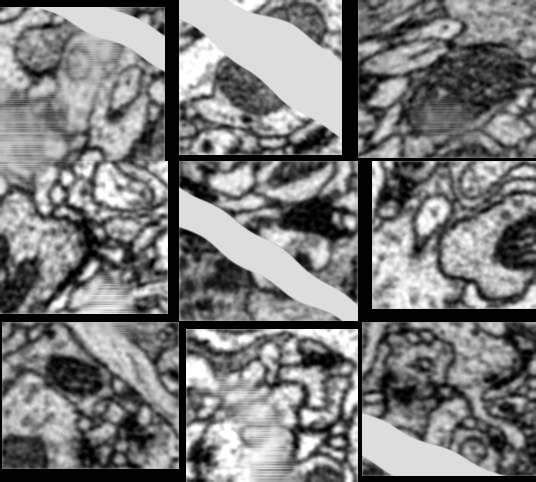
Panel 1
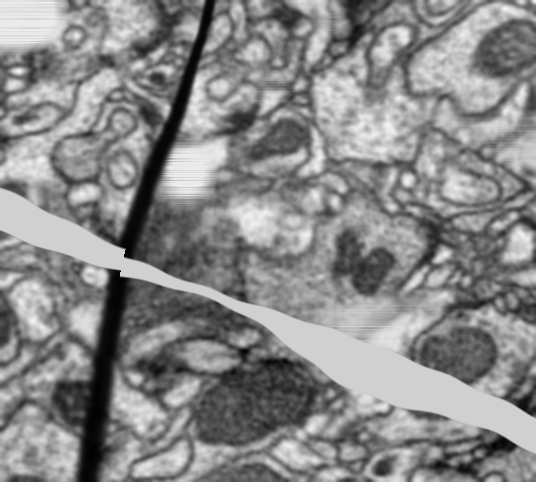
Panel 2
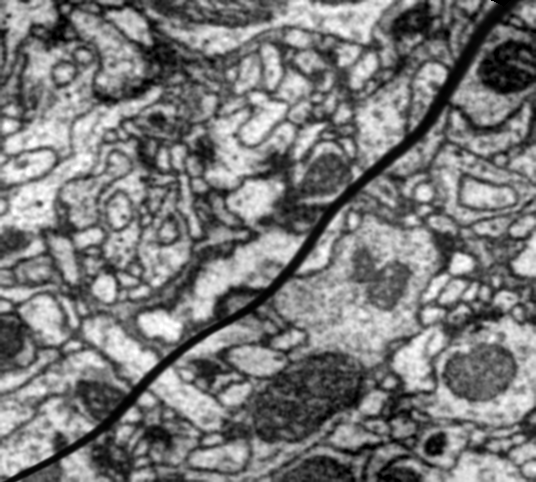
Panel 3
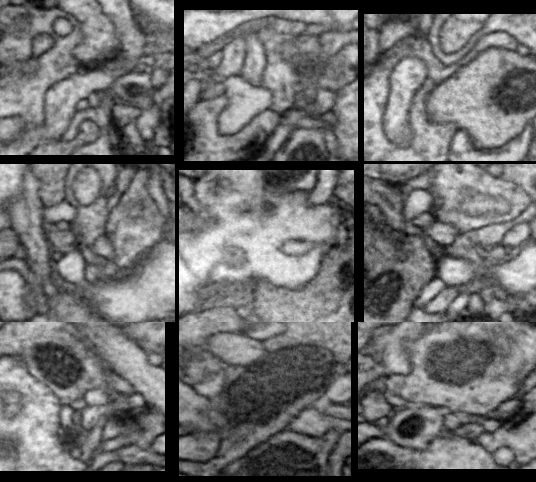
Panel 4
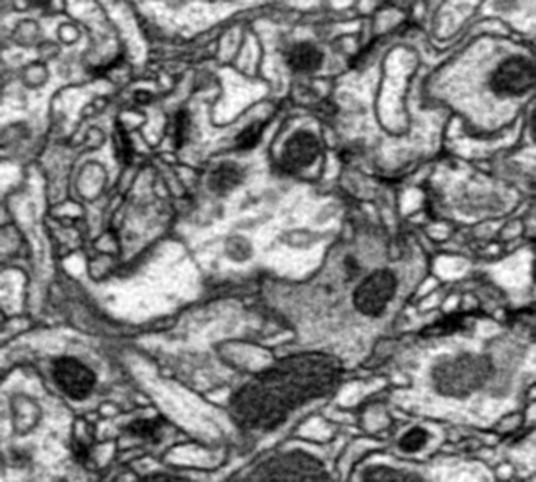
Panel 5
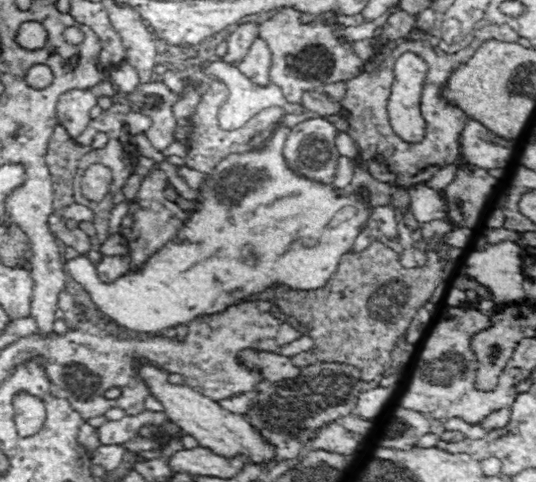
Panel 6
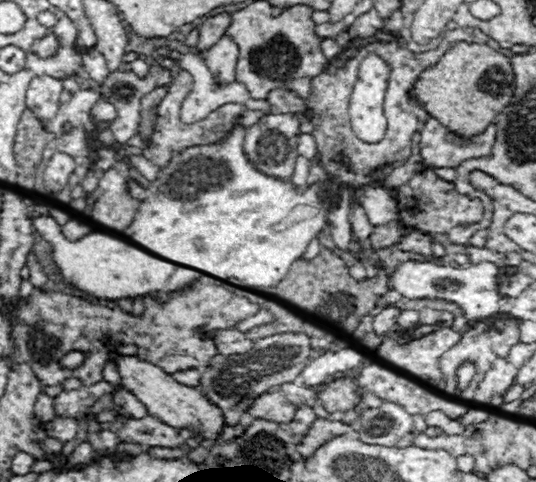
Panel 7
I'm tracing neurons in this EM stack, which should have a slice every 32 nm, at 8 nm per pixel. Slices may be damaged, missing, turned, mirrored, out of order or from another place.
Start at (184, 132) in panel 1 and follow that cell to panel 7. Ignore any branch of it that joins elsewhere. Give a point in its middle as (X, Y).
(339, 397)

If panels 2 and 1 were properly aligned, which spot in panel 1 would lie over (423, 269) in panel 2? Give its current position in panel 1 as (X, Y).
(68, 287)

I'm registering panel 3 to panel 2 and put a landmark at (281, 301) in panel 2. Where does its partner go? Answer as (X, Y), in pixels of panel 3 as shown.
(306, 313)

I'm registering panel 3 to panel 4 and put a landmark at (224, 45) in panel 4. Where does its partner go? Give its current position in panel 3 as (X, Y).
(241, 58)

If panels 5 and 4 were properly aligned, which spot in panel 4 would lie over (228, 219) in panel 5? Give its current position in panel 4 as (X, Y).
(224, 228)

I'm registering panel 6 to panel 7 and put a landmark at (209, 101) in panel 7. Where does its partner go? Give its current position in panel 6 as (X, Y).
(246, 107)

